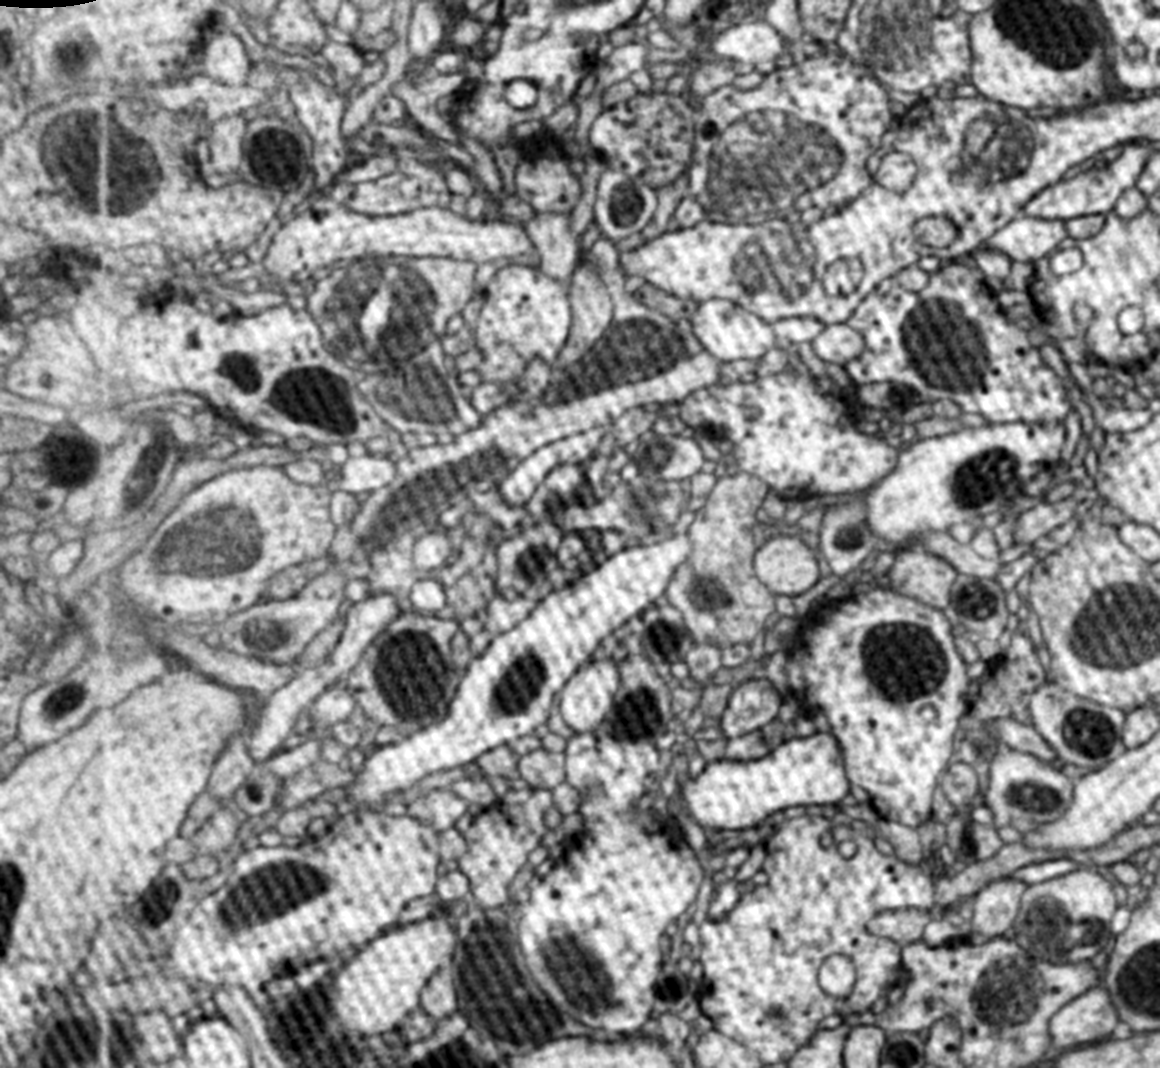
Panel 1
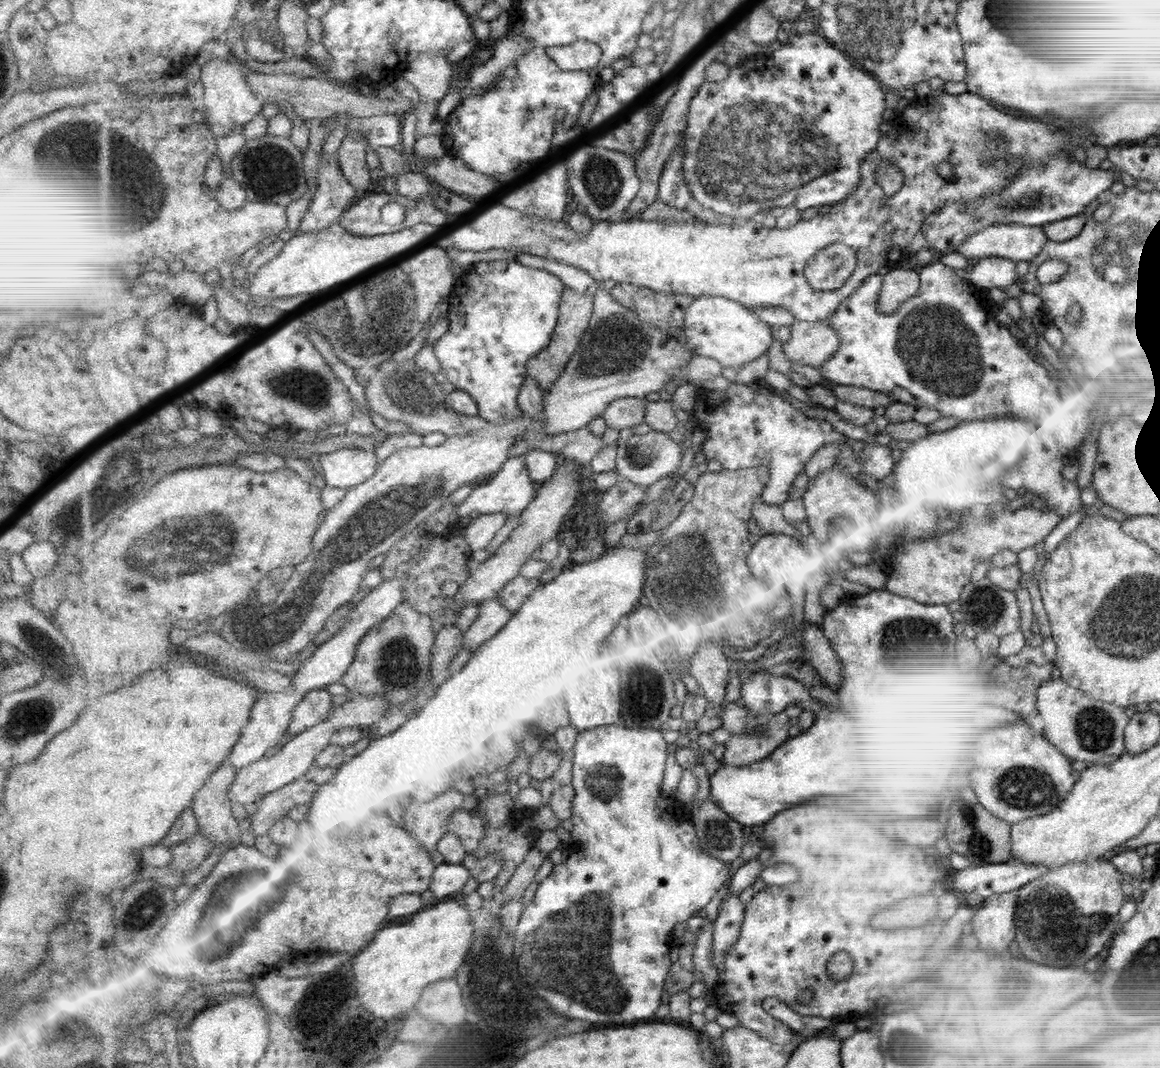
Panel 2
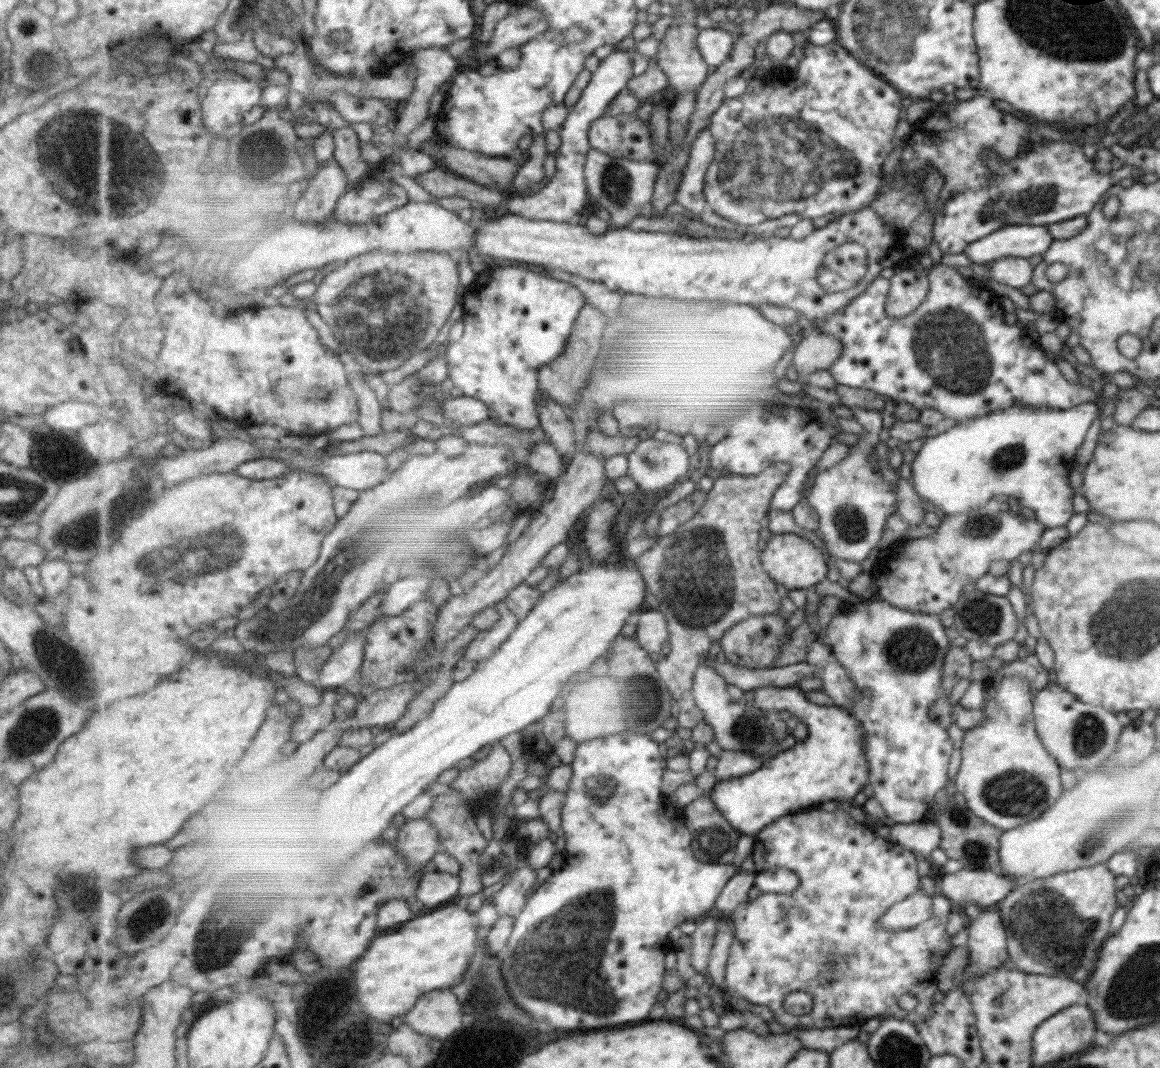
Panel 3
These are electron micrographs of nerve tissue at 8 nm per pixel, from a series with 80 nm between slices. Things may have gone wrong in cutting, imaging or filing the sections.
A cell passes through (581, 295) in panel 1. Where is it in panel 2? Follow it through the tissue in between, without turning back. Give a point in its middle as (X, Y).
(577, 311)

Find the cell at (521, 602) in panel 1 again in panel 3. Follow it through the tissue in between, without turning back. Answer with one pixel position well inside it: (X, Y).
(489, 642)

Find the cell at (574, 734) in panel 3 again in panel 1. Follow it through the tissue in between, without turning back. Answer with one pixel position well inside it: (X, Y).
(589, 697)

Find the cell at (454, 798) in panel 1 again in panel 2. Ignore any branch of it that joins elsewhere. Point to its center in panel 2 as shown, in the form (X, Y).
(431, 823)

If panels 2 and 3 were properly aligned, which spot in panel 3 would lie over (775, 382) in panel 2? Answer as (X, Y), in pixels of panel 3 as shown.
(788, 385)

